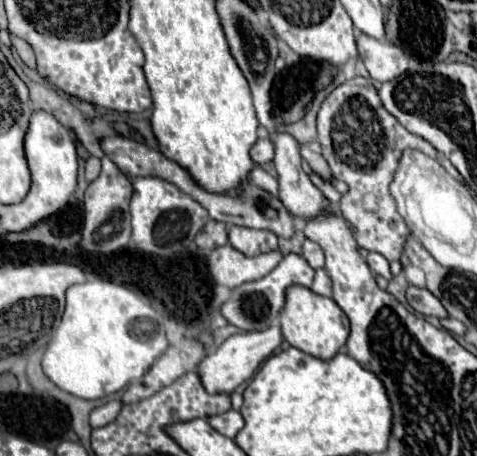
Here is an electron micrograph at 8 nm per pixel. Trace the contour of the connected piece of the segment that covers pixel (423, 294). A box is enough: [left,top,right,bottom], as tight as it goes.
[407,286,447,318]

